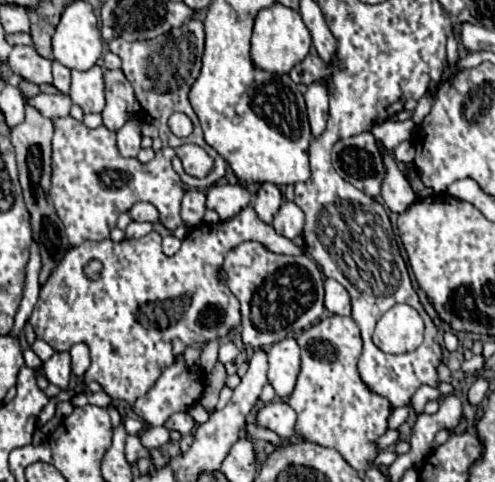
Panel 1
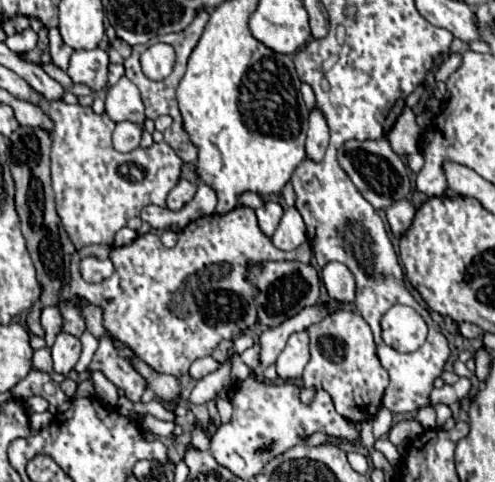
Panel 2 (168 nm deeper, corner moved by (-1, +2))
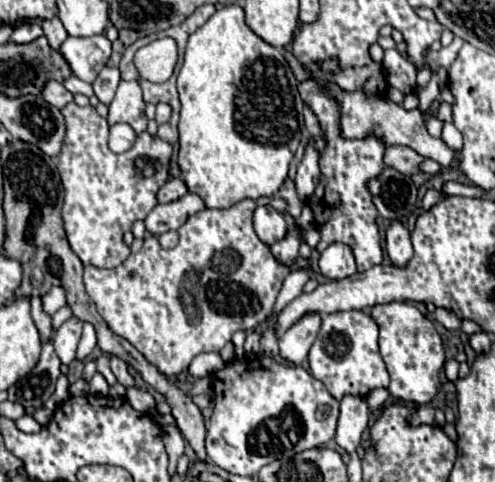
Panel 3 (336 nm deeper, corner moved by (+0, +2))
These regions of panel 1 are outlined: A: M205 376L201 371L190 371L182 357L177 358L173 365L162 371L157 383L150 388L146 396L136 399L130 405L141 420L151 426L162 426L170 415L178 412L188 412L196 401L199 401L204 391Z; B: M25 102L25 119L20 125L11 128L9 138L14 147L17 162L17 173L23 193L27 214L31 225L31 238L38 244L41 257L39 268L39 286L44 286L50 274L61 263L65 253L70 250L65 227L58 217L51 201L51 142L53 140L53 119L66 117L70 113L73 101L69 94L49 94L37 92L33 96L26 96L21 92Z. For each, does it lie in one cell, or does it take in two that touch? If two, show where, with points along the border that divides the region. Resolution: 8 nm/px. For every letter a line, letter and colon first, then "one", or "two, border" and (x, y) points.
A: one
B: two, border (25, 104), (30, 104), (45, 117), (52, 120)

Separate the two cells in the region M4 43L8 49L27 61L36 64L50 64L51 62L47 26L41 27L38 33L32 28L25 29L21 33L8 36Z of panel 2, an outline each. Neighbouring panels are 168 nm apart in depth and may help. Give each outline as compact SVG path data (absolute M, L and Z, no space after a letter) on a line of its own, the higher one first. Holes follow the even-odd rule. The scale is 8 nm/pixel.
M47 26L41 27L41 30L39 30L37 46L34 46L34 49L32 51L24 53L24 55L22 55L22 58L36 64L50 64L51 56Z
M28 28L21 33L8 36L4 43L7 45L8 49L11 49L14 53L22 56L24 53L32 51L34 46L37 46L37 40L38 33L33 31L32 28Z

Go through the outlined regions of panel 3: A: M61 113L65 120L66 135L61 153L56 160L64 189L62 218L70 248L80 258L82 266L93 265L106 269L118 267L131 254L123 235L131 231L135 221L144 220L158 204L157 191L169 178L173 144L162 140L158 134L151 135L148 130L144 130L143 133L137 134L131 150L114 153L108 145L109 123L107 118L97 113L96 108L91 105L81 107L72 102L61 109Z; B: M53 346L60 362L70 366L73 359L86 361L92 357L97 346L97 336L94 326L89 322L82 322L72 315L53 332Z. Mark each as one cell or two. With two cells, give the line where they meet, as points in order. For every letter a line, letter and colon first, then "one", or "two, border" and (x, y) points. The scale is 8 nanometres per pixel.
A: one
B: two, border (83, 322), (76, 347), (75, 355), (77, 357)

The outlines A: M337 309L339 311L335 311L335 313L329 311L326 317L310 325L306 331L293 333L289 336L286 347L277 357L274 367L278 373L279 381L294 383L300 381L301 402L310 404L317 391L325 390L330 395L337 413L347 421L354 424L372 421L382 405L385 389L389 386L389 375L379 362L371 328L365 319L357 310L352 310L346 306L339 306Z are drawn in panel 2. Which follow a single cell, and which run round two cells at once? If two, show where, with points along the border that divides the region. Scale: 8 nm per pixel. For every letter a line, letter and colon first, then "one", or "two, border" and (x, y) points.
A: two, border (307, 330), (309, 360), (304, 366), (300, 381)

